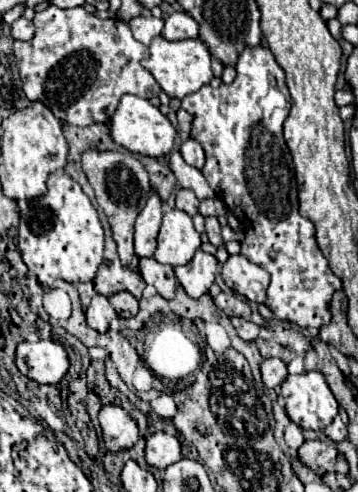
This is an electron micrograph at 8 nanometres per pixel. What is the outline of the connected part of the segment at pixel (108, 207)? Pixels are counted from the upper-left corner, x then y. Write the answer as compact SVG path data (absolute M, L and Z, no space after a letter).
M89 150L87 154L83 154L83 170L95 190L99 206L105 210L105 216L111 224L121 264L129 266L133 258L133 224L135 224L135 218L139 216L139 210L143 210L151 192L149 174L143 168L143 164L129 154L95 152L95 150Z

